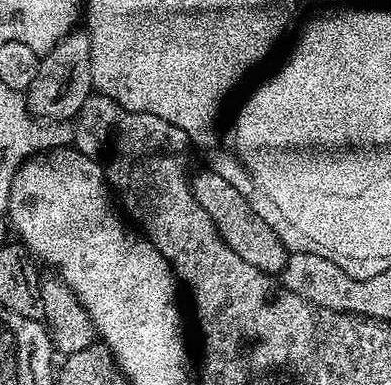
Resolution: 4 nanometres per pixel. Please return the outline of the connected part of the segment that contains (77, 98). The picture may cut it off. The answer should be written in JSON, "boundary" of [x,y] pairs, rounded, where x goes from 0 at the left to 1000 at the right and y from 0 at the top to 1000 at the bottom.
{"boundary":[[[182,78],[148,104],[128,135],[97,158],[92,203],[61,234],[66,281],[100,317],[179,317],[205,275],[235,244],[230,205],[230,91],[217,78]]]}

